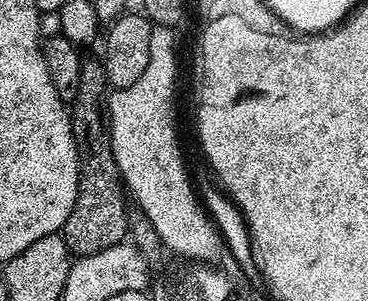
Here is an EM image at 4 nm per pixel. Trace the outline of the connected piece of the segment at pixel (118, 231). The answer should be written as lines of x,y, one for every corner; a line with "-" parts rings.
83,58
80,89
72,100
69,112
78,154
78,188
76,205
72,205
72,213
68,213
68,221
62,226
61,234
65,238
66,248
75,256
80,256
98,253
127,238
128,195
116,165
116,157
112,153
106,64
101,58

